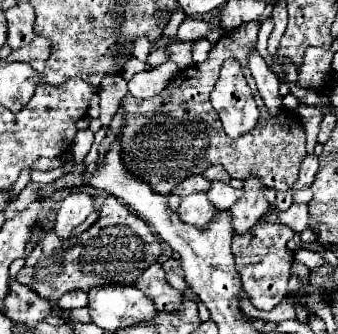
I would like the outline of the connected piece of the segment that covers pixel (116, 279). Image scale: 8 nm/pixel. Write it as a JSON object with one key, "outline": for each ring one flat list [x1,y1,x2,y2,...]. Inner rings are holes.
{"outline":[[107,196,105,202,107,204,103,204,101,208,99,220,79,238,71,240,67,248,55,232,43,234,43,238,25,258,25,266,17,274,17,282,29,286,41,298,51,302,57,302,65,292,71,290,89,292,93,286,105,284,131,286,143,274,143,270,157,262,157,258,161,256,161,238,145,220,119,204,117,198]]}

